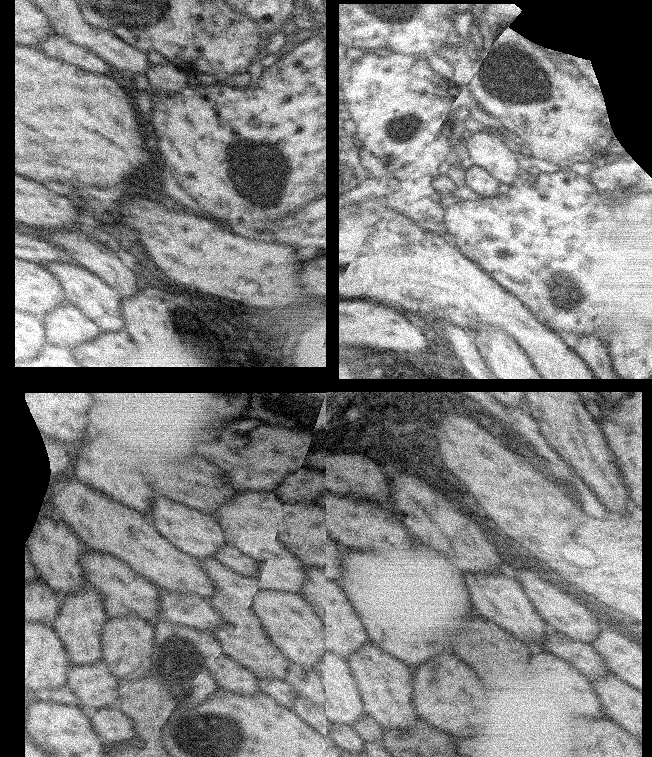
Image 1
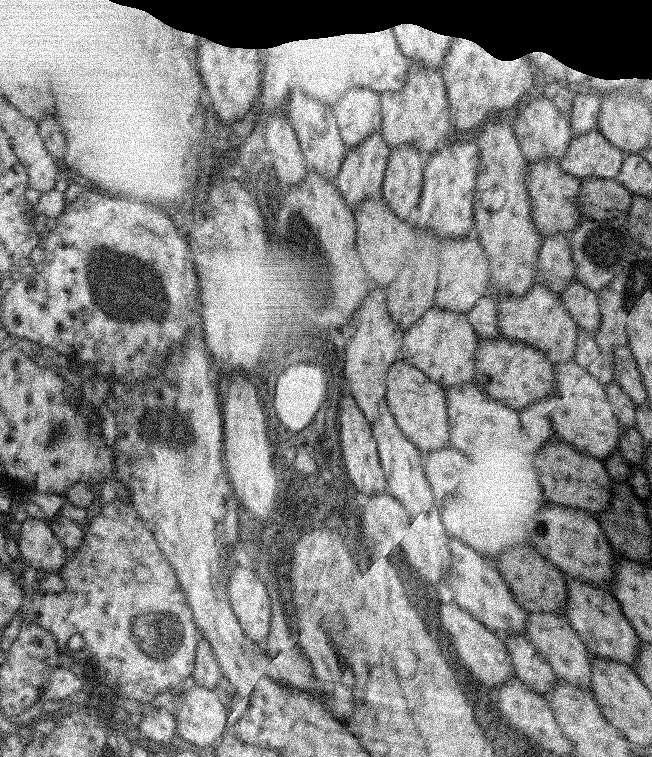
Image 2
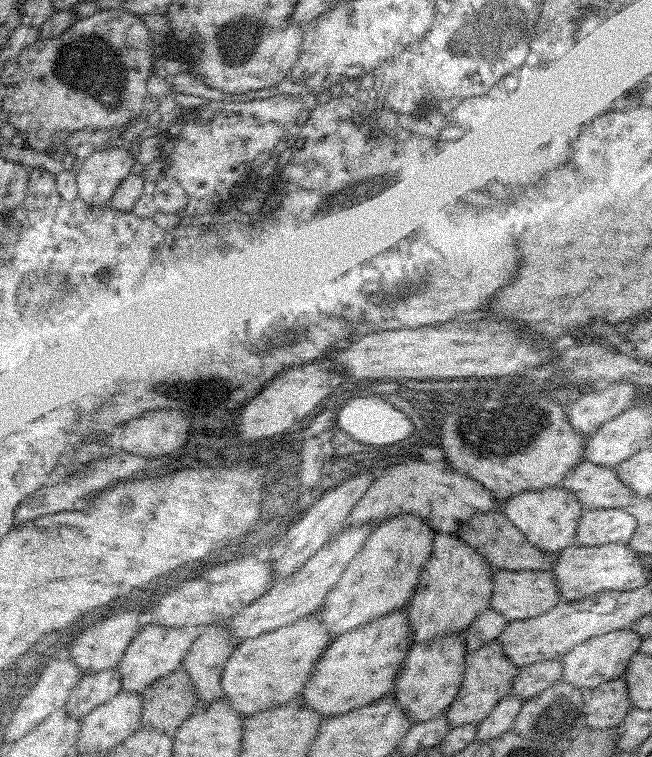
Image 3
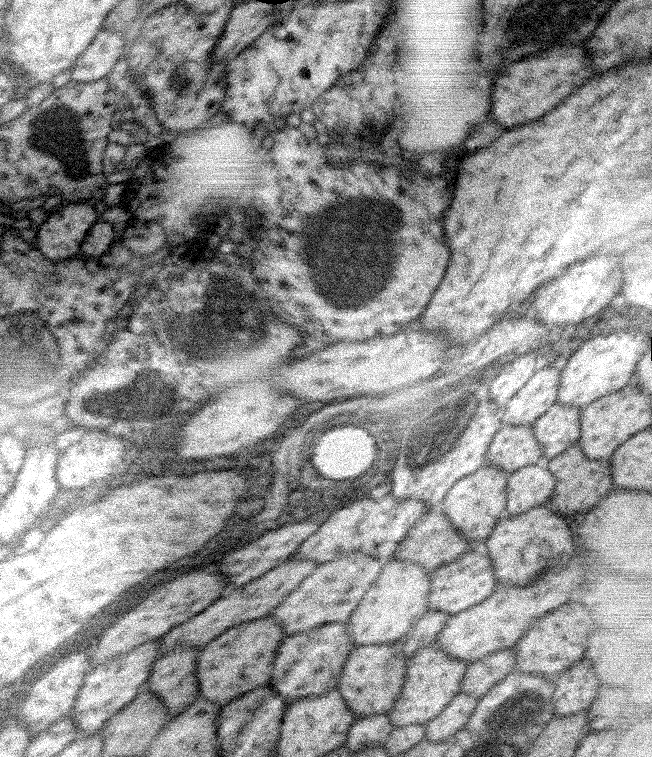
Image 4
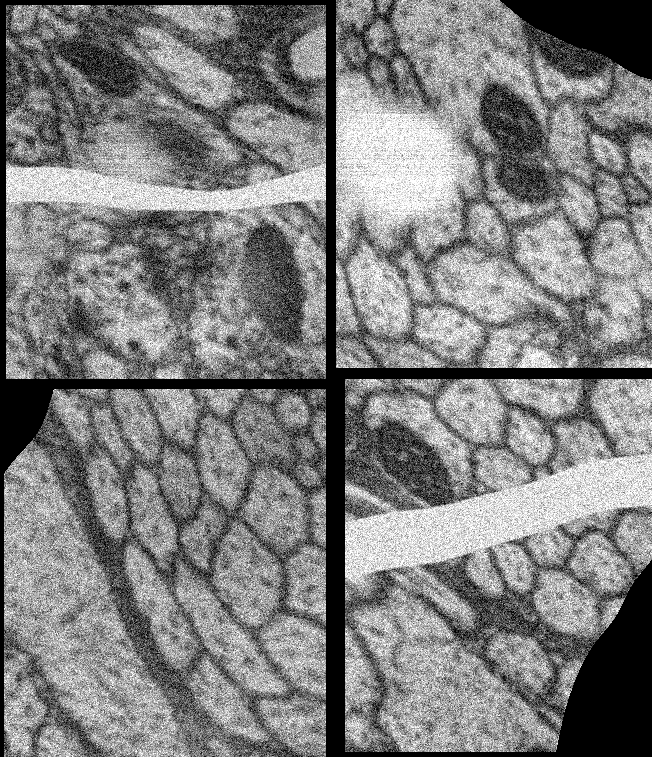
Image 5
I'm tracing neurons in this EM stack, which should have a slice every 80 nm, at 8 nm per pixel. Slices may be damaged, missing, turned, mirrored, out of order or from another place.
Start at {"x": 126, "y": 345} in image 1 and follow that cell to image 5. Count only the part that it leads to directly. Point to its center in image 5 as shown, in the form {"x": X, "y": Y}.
{"x": 495, "y": 468}

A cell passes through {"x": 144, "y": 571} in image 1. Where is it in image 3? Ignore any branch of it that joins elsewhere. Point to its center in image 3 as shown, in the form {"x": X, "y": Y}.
{"x": 549, "y": 636}

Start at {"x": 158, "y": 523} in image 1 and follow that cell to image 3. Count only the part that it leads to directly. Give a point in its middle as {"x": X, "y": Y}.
{"x": 516, "y": 596}

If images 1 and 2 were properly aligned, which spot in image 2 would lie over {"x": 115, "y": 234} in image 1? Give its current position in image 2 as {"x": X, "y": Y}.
{"x": 238, "y": 144}

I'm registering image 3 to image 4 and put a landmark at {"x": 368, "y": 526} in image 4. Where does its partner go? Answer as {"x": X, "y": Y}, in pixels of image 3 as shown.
{"x": 414, "y": 493}

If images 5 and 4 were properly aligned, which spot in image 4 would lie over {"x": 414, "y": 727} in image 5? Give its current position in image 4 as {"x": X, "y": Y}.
{"x": 470, "y": 218}

